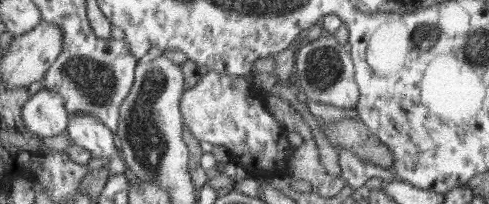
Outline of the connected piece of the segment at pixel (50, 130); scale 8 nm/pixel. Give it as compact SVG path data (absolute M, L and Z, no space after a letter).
M41 89L23 106L26 126L39 137L55 137L67 131L70 124L69 110L61 93Z

